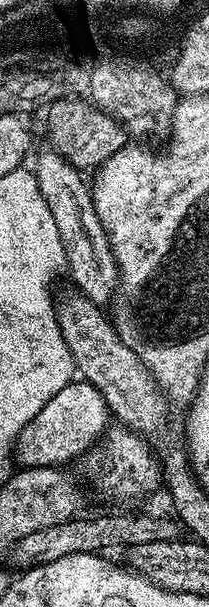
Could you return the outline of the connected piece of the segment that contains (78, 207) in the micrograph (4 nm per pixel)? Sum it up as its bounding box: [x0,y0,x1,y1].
[38,160,114,302]

